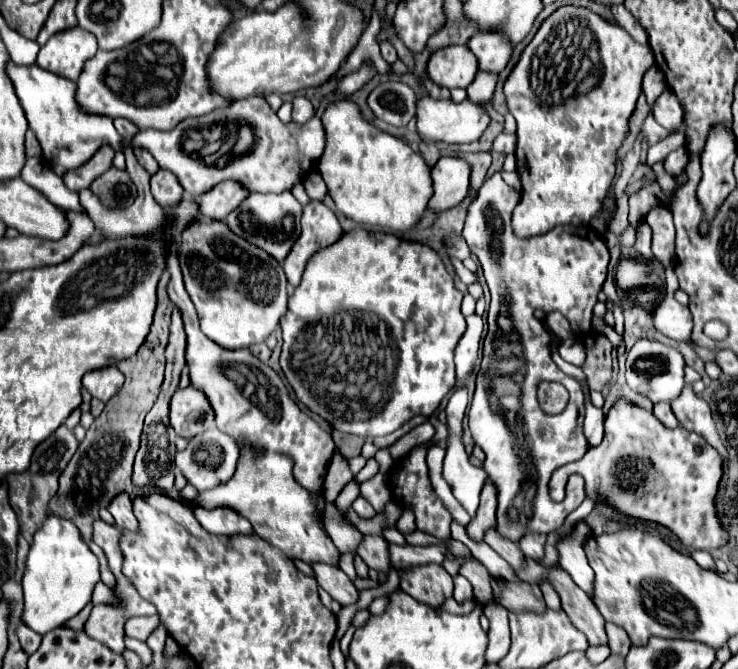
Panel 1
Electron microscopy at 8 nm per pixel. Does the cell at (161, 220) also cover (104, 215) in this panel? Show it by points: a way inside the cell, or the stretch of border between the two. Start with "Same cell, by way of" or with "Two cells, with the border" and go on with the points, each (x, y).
Same cell, by way of (132, 226)

